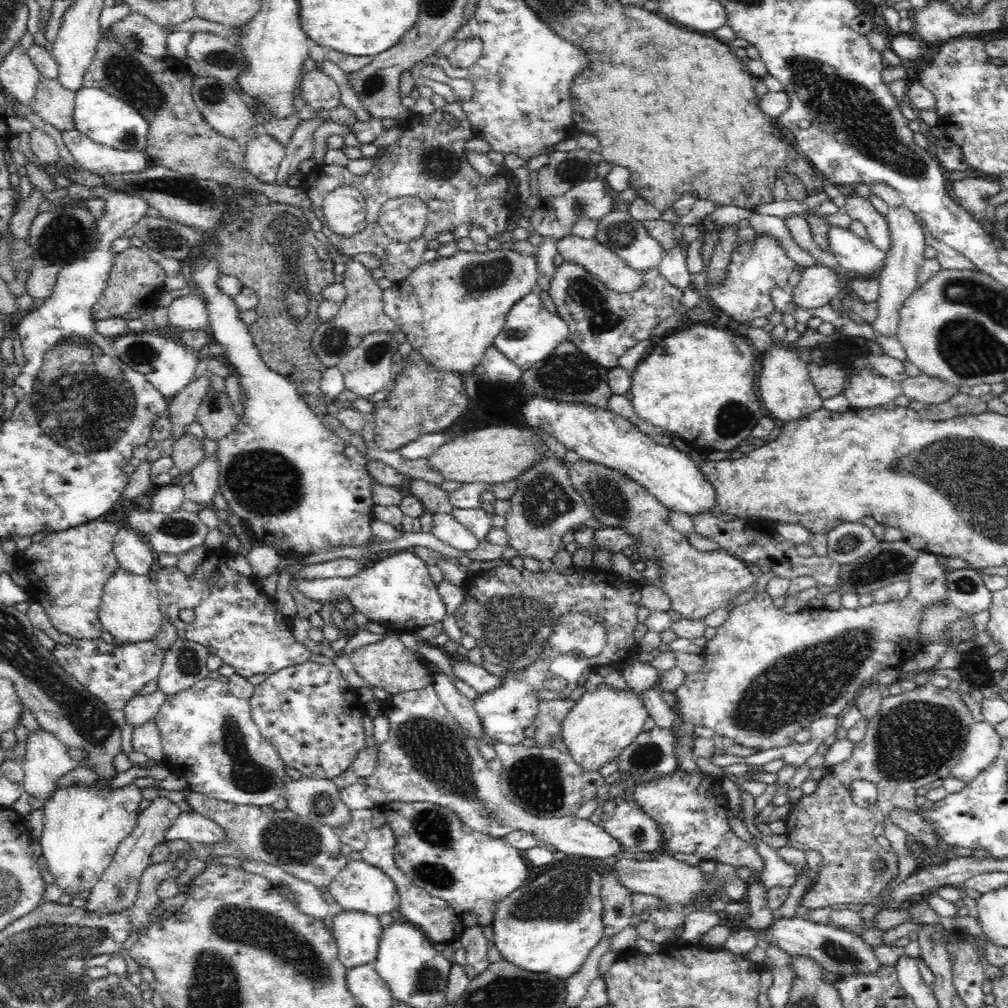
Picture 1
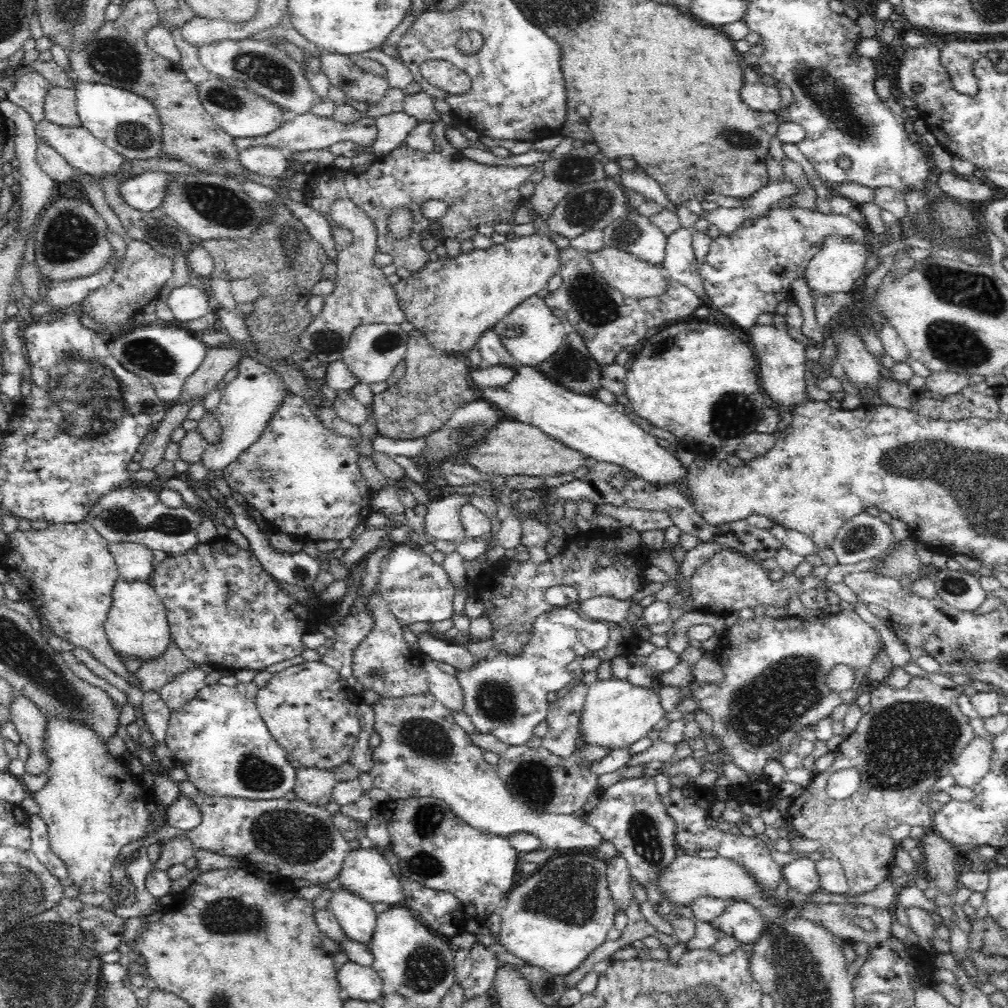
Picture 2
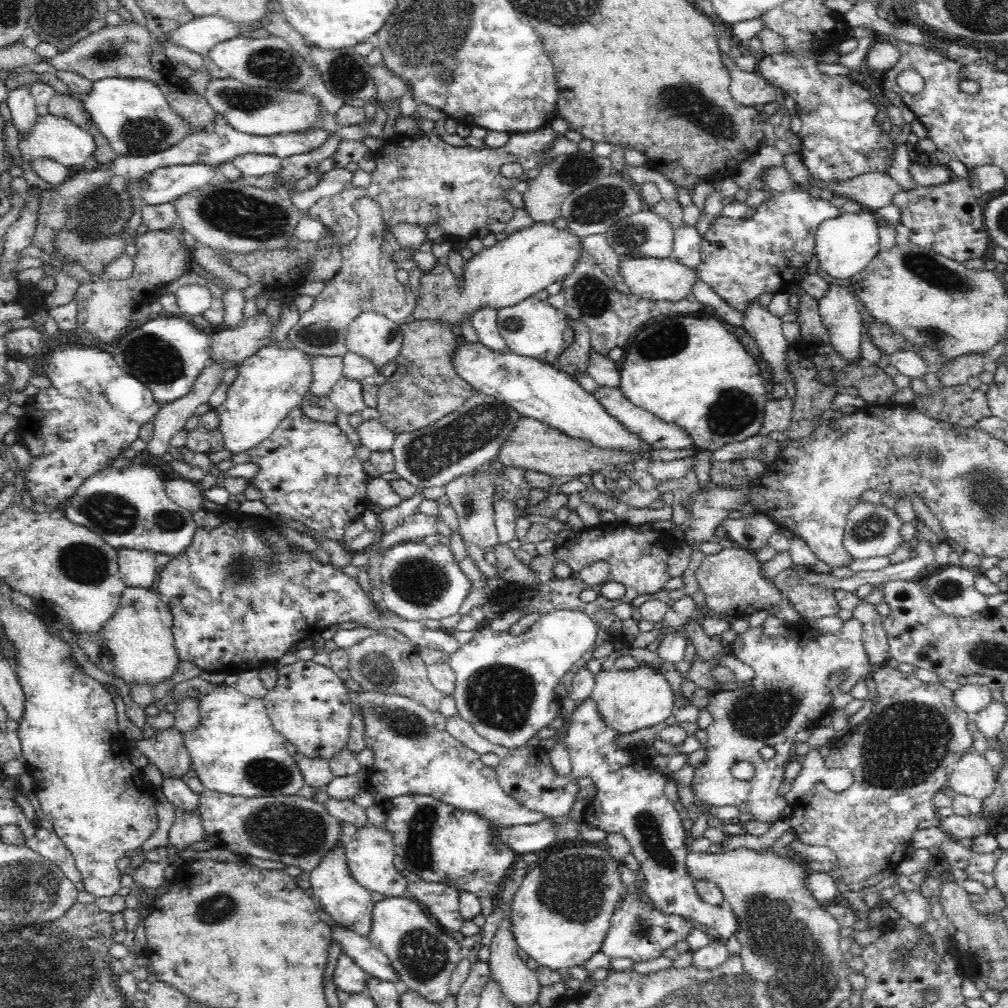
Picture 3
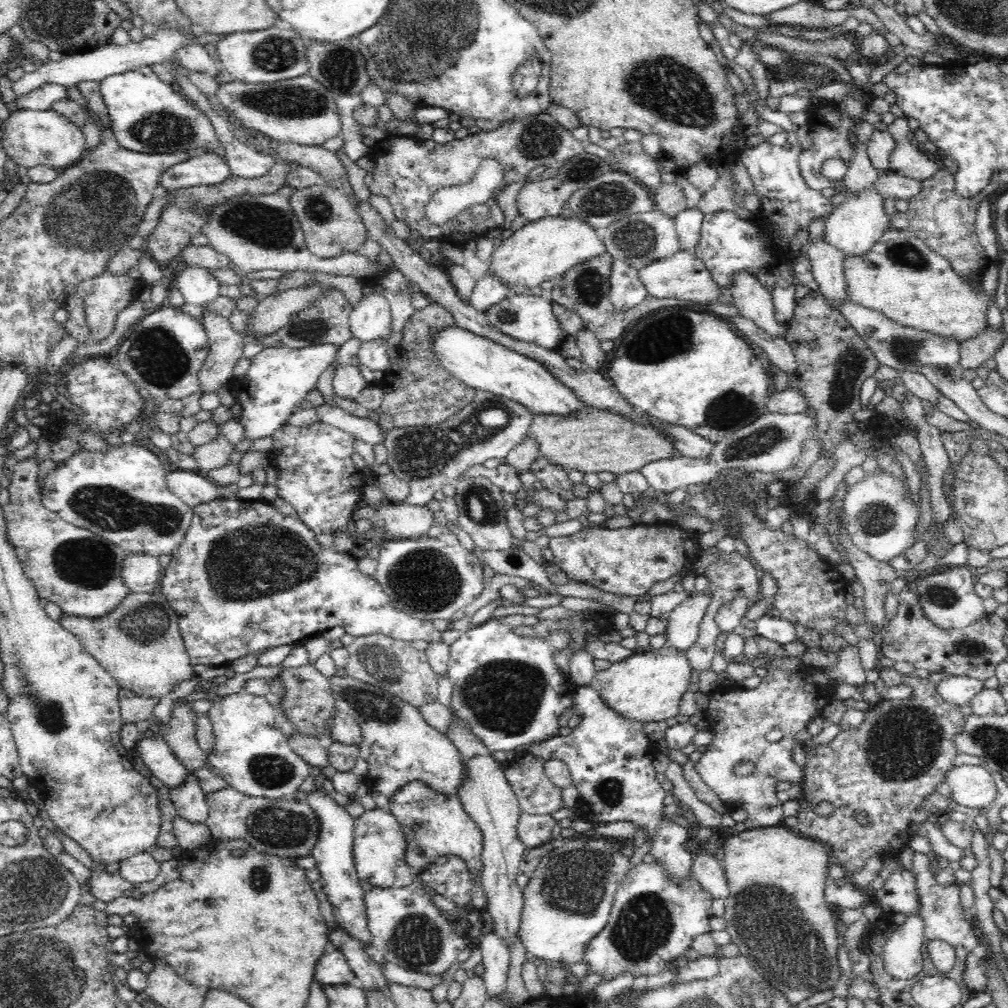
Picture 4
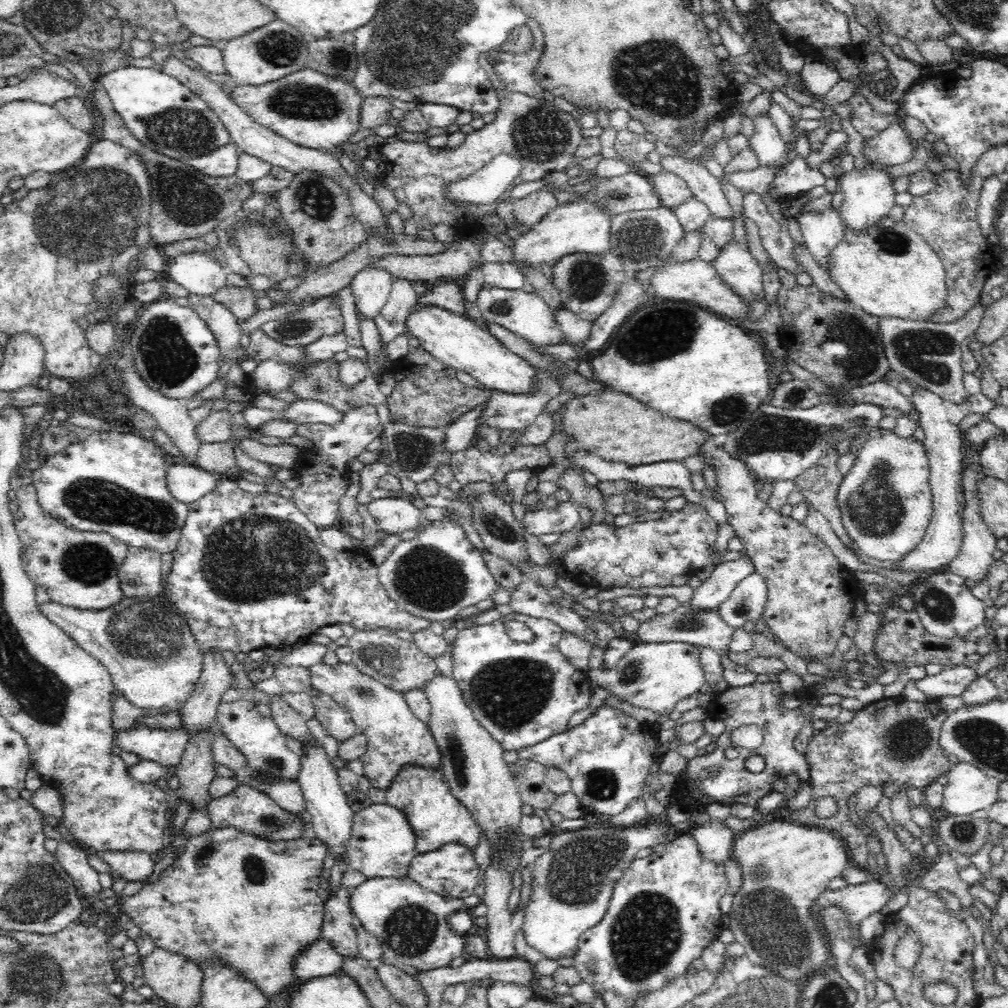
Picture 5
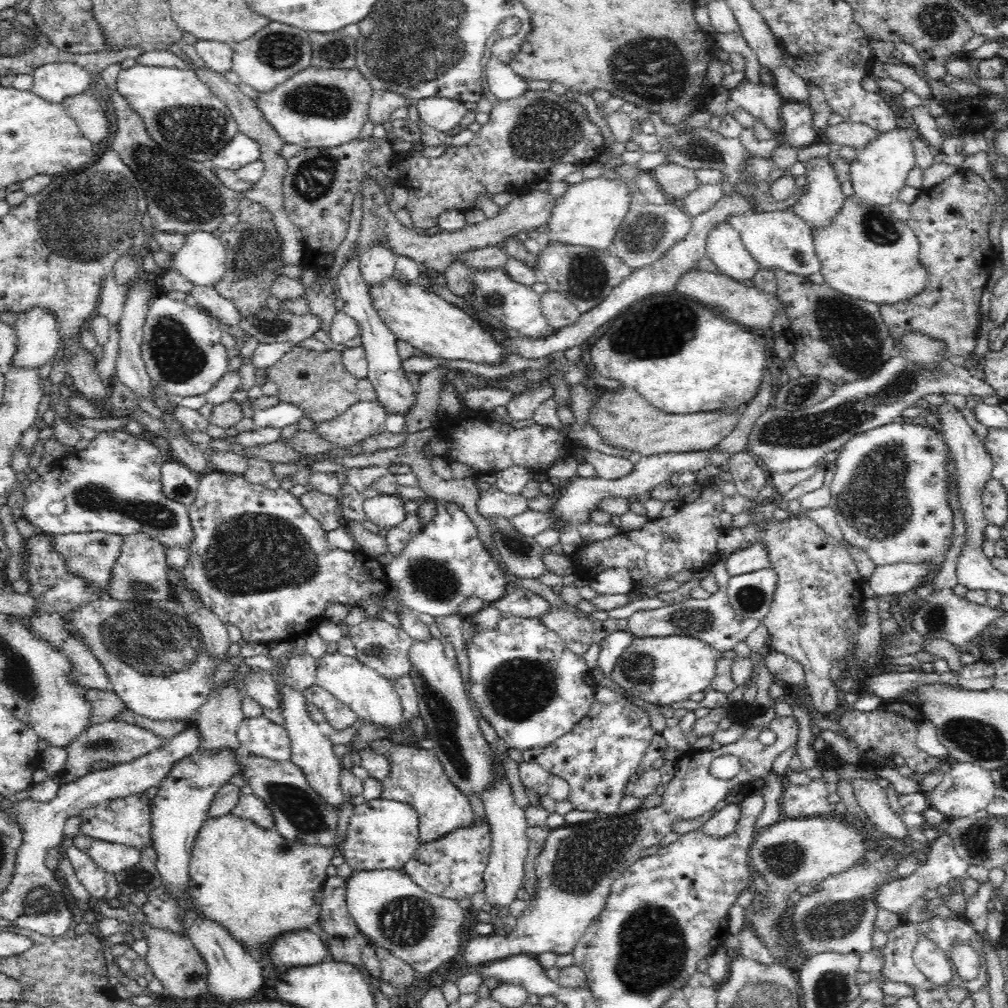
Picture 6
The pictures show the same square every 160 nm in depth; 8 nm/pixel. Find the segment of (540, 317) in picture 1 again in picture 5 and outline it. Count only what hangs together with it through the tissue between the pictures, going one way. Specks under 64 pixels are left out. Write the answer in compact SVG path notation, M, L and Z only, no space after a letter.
M482 287L478 293L477 306L482 312L482 316L487 322L495 322L504 326L512 333L519 337L530 341L532 344L550 346L550 344L558 344L562 342L564 336L561 328L556 322L553 310L546 304L546 301L536 292L528 293L523 289L506 290L502 287L490 287L486 289Z

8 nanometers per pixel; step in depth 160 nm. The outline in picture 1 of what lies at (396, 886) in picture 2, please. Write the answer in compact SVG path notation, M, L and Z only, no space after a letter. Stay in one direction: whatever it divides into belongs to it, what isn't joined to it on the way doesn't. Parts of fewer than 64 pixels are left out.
M348 860L346 866L333 878L333 882L328 887L328 892L335 899L334 908L343 912L368 913L378 917L380 914L390 913L398 908L400 902L392 878L363 860Z

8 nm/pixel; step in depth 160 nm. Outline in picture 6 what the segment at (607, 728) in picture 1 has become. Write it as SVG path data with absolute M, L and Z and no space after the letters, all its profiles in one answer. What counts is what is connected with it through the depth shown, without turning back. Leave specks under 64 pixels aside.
M690 636L634 637L616 661L611 680L632 696L654 705L668 706L703 692L714 681L717 663L721 659L734 660L736 657L738 655L733 650L717 652L702 640Z

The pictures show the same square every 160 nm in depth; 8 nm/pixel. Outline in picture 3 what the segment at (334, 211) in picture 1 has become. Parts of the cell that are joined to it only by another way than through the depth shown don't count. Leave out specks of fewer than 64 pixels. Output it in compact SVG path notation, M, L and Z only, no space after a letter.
M361 198L353 204L358 215L357 235L348 245L342 245L341 268L314 299L313 306L299 314L298 322L289 330L287 339L294 349L308 355L343 357L349 350L346 346L347 328L360 314L374 312L399 325L414 310L414 293L404 287L395 276L395 262L382 254L383 213L370 198Z

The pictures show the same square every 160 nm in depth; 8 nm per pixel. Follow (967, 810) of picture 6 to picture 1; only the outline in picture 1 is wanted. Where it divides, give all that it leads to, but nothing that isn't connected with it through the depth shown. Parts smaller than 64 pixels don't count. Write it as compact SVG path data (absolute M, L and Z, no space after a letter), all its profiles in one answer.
M974 722L958 764L950 769L949 774L962 782L970 782L994 764L1001 750L1001 742L1002 738L998 736L994 725Z

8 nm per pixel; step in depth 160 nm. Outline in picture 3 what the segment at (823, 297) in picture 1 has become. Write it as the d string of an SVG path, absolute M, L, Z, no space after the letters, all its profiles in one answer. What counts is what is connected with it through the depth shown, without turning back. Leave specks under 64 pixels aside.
M862 208L858 214L847 214L822 222L815 236L815 256L822 271L836 279L850 279L858 276L880 251L878 237L878 215L870 209Z

